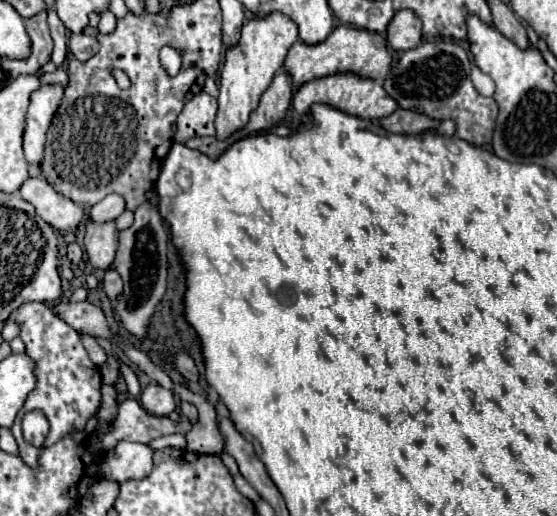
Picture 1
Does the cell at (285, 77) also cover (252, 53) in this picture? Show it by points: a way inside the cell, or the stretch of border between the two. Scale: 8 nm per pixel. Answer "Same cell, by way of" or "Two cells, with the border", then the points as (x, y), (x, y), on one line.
Two cells, with the border (243, 131), (248, 124), (251, 112), (256, 109), (262, 93), (269, 87), (274, 75), (283, 68)

